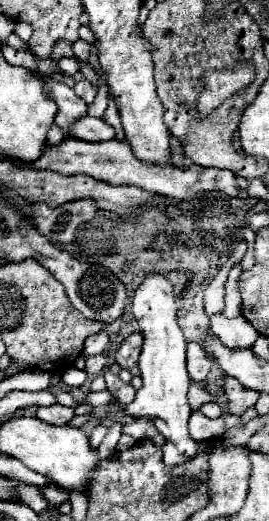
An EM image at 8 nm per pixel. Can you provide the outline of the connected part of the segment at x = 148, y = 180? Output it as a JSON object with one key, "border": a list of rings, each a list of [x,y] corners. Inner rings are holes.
{"border":[[[63,140],[59,148],[47,148],[41,160],[29,164],[33,170],[55,170],[61,174],[89,174],[101,182],[117,184],[117,186],[137,186],[141,190],[157,192],[163,196],[171,196],[175,200],[193,200],[201,192],[223,192],[231,198],[239,198],[239,188],[235,184],[235,176],[229,170],[214,167],[203,167],[193,163],[188,168],[173,164],[149,164],[141,162],[133,156],[131,146],[119,140],[107,142],[85,142],[85,140]]]}

